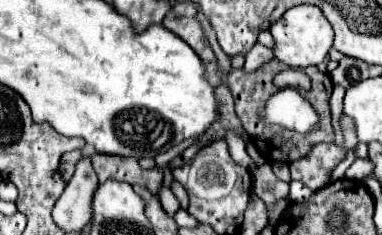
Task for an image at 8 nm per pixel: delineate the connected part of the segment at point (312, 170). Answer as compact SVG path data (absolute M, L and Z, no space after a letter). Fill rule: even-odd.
M342 114L340 124L341 127L348 128L346 133L350 133L346 134L344 144L341 147L333 143L315 145L305 157L289 163L291 179L303 181L309 189L321 189L331 183L333 169L345 159L347 151L358 143L353 120ZM347 135L350 135L350 138Z

